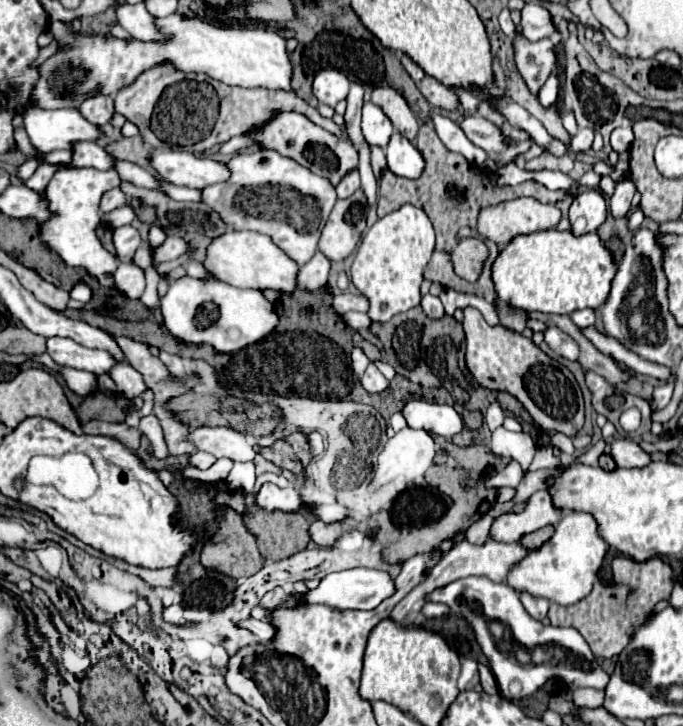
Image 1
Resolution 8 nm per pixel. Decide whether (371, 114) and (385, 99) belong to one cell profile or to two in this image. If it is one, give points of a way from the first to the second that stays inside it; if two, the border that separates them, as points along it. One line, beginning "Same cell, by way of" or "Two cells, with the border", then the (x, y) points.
Two cells, with the border (371, 102), (374, 105), (378, 105), (384, 111), (386, 117), (394, 124), (395, 130)

